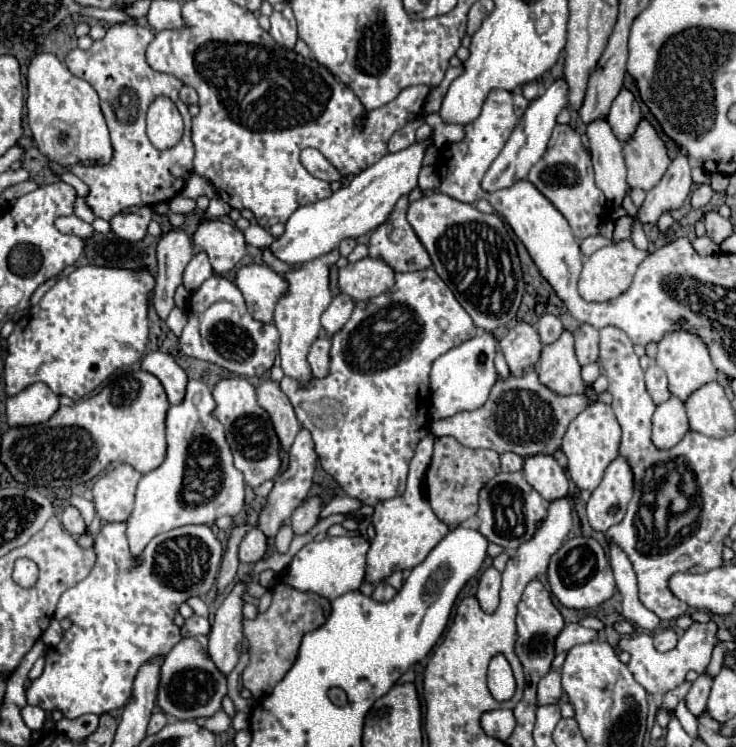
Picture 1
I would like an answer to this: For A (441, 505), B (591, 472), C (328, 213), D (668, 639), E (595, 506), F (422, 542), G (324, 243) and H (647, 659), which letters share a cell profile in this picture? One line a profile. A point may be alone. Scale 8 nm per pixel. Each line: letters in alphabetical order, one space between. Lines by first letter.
A
B
C G
D
E
F
H

